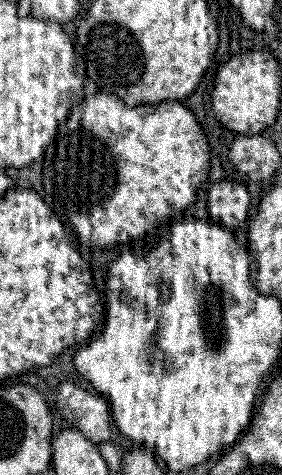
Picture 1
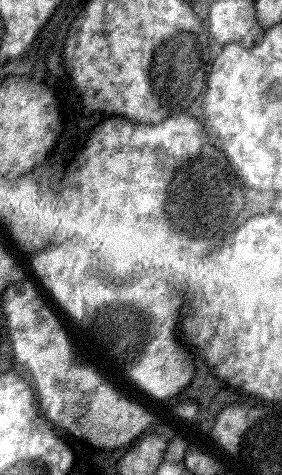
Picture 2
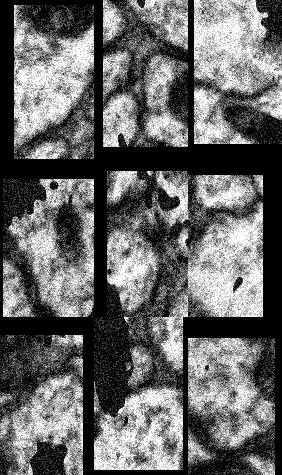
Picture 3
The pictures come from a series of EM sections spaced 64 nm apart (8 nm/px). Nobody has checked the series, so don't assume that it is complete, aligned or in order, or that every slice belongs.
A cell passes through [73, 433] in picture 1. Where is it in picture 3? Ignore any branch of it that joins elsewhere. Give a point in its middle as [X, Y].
[110, 132]

